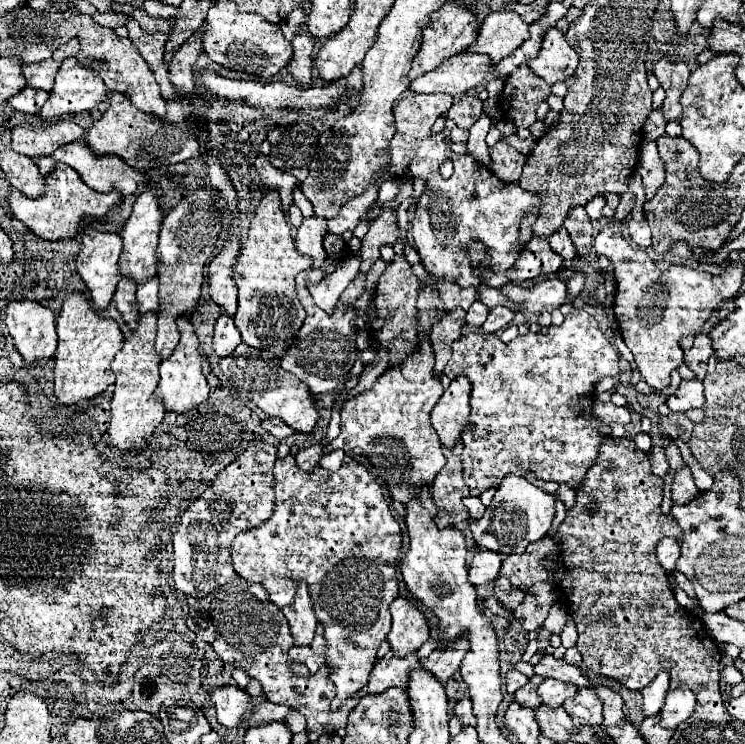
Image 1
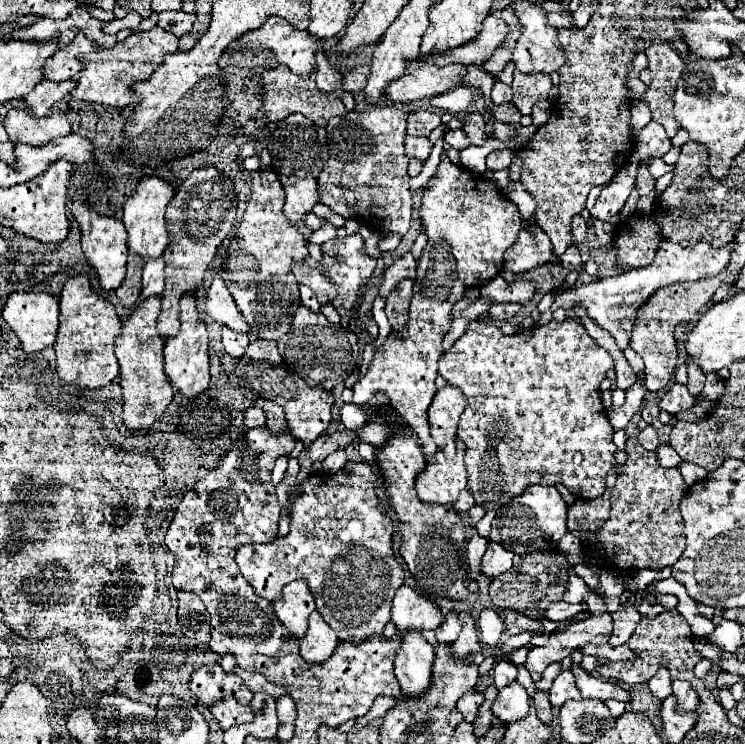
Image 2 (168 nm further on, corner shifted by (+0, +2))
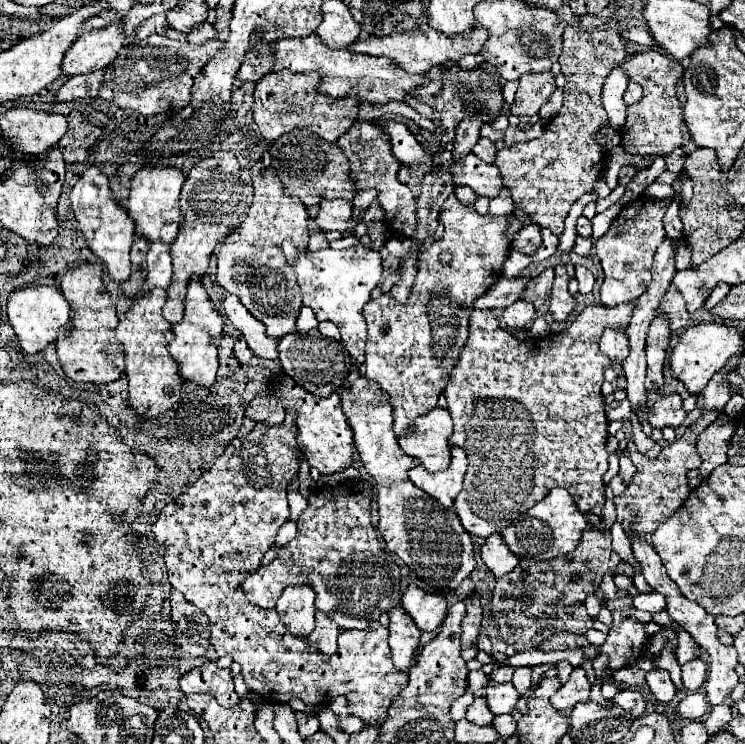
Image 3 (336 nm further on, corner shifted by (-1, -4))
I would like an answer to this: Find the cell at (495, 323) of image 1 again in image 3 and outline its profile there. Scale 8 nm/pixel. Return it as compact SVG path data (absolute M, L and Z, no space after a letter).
M516 301L516 303L512 303L510 307L506 307L504 311L502 311L502 321L508 325L508 327L528 327L532 321L534 321L534 317L536 317L536 309L534 309L534 305L530 303L530 301Z

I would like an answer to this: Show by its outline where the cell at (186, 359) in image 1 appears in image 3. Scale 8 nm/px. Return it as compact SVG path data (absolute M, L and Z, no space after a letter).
M194 275L188 285L188 297L186 297L186 311L182 317L182 323L174 325L174 339L168 343L170 355L178 359L180 375L182 379L194 381L200 387L210 387L214 383L216 371L218 371L218 345L224 337L224 319L216 311L212 299L208 297L202 277Z

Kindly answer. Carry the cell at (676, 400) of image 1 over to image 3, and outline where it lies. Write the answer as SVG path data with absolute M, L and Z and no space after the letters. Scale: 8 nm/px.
M678 393L660 397L654 405L646 409L646 419L654 429L678 427L686 419L686 411L682 409L682 397Z

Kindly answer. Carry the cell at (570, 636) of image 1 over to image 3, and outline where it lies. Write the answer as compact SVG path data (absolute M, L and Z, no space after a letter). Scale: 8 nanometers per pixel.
M645 657L639 659L636 666L646 672L646 681L648 681L648 685L658 701L670 703L676 697L676 687L672 683L668 671L658 669L650 659Z

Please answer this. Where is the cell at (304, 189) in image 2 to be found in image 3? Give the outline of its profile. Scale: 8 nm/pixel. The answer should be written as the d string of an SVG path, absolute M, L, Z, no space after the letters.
M326 199L326 203L322 203L320 217L314 219L314 223L322 231L346 231L346 229L356 227L364 217L364 211L358 217L354 217L352 211L354 211L354 207L350 201Z

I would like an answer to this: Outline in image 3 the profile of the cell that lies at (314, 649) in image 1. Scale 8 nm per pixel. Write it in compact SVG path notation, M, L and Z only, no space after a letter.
M316 611L316 627L308 635L308 641L314 643L314 647L318 647L318 651L332 655L336 651L338 633L340 633L338 625L328 615L324 615L322 611Z

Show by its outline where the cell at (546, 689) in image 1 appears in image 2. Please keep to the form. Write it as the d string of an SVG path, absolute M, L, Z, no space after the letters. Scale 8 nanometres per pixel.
M563 671L555 677L551 689L549 689L549 699L553 707L561 707L567 699L579 699L581 695L577 693L575 681L573 681L573 673L571 671Z

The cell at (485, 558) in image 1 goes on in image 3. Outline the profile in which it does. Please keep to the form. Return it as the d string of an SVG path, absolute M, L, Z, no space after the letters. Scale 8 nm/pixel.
M500 533L490 535L482 545L482 561L488 565L488 569L494 573L496 579L510 573L512 567L518 565L518 557L508 549Z

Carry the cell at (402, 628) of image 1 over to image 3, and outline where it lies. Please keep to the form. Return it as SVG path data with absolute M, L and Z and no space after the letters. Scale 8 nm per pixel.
M408 585L408 591L402 595L402 607L422 631L434 631L436 627L440 627L448 613L444 595L426 593L416 585Z

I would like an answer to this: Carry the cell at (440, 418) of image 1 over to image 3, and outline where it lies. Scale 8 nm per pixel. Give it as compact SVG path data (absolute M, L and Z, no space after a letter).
M434 407L426 415L414 419L414 435L400 435L398 445L428 471L444 471L450 465L450 431L450 413L442 407Z

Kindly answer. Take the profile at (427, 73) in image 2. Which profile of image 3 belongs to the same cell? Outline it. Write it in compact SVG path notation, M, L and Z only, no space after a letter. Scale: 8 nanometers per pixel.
M316 33L304 39L280 39L274 43L276 49L276 65L274 71L278 69L290 69L294 73L306 73L306 71L322 71L322 83L320 91L328 96L337 99L346 95L350 87L358 89L360 101L366 103L388 103L388 101L402 101L404 95L428 79L422 75L410 75L402 71L396 63L390 63L386 57L370 57L370 55L356 55L346 49L330 49L326 47Z

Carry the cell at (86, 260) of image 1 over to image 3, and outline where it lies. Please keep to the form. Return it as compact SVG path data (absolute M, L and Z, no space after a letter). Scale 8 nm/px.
M88 167L74 185L74 189L70 191L70 199L72 199L72 211L76 215L76 221L80 223L80 231L88 247L108 267L108 275L112 281L118 283L126 281L130 277L130 247L134 241L134 221L114 201L110 181L104 175L104 171L98 167Z

